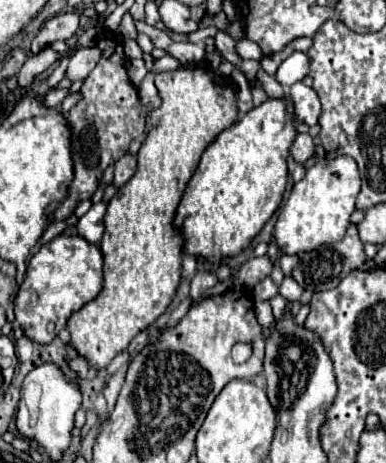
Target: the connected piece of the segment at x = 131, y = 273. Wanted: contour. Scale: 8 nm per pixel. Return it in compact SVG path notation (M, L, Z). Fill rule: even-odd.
M205 66L179 68L173 72L161 72L155 76L155 86L161 96L161 106L149 114L153 128L149 130L139 154L137 154L137 172L133 178L117 190L111 198L105 214L105 234L99 244L105 264L103 264L103 290L101 294L85 304L81 310L71 314L67 330L71 334L69 344L83 356L89 368L101 370L123 350L129 348L131 340L151 326L171 304L175 290L181 282L181 258L185 238L175 226L177 206L185 194L189 180L193 178L201 154L205 148L237 120L237 102L235 86L231 78L219 78Z

